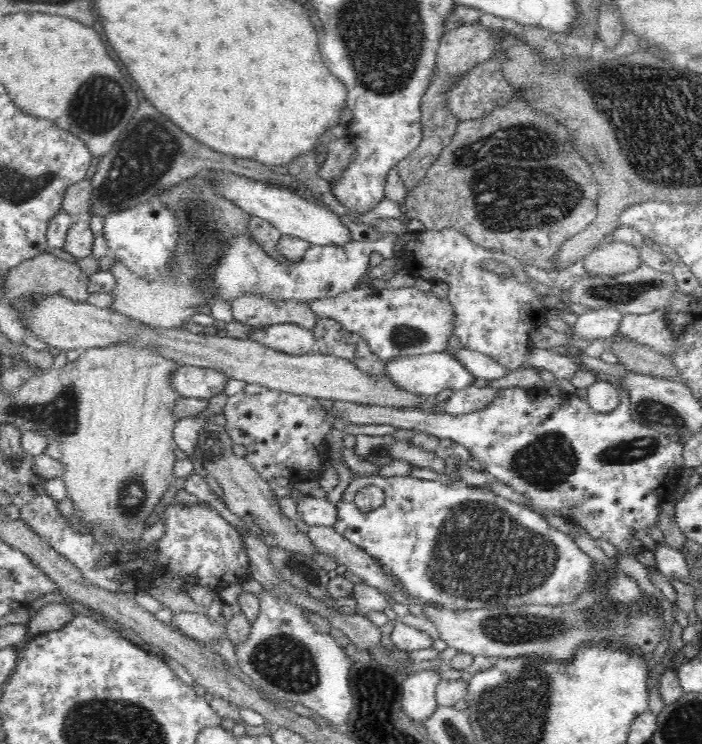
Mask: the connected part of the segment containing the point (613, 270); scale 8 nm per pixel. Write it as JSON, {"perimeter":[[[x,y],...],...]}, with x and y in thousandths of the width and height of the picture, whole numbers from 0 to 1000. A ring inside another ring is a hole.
{"perimeter":[[[886,324],[856,325],[830,347],[833,368],[849,374],[903,366],[917,355],[909,336],[909,332],[905,333]]]}

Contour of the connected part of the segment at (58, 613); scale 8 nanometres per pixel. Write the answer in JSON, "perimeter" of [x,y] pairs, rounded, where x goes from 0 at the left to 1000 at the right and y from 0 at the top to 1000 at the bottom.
{"perimeter":[[[66,812],[53,824],[46,825],[40,836],[44,855],[51,852],[80,847],[104,836],[114,828],[95,812]]]}

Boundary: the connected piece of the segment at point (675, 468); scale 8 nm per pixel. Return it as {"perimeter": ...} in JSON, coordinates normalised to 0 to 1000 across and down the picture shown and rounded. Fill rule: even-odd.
{"perimeter":[[[892,516],[877,520],[885,531],[883,543],[877,551],[863,556],[846,554],[836,538],[818,530],[785,532],[779,524],[766,520],[758,524],[745,520],[721,523],[707,540],[658,559],[635,554],[618,556],[608,551],[553,551],[469,536],[456,536],[454,540],[462,552],[479,562],[483,573],[556,570],[570,577],[594,577],[625,590],[644,590],[667,602],[692,636],[752,668],[752,680],[761,687],[793,687],[809,700],[825,702],[848,726],[869,728],[886,746],[909,747],[925,739],[912,726],[912,715],[939,710],[942,677],[957,675],[963,664],[969,633],[976,628],[973,597],[954,593],[952,586],[903,565],[896,550],[897,523]]]}

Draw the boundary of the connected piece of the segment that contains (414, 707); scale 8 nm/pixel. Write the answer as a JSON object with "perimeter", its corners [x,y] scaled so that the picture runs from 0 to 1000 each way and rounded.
{"perimeter":[[[597,902],[577,913],[573,954],[590,972],[607,977],[614,969],[611,965],[625,950],[620,930],[627,913],[621,902]]]}

